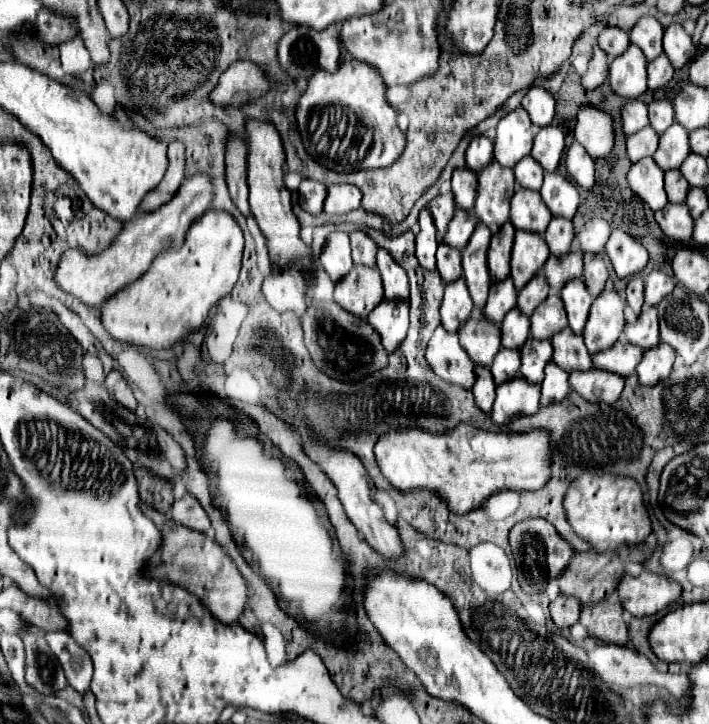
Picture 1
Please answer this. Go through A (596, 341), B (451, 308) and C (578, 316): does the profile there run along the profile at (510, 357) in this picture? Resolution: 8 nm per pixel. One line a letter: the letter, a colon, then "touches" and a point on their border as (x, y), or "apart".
A: apart
B: apart
C: apart

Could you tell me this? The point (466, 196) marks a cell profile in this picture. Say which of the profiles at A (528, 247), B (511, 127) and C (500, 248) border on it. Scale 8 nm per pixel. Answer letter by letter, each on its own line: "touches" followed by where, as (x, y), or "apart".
A: apart
B: apart
C: apart

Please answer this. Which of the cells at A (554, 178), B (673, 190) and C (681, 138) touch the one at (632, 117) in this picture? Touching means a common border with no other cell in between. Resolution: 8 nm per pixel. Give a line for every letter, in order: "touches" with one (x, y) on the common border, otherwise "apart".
A: apart
B: apart
C: apart

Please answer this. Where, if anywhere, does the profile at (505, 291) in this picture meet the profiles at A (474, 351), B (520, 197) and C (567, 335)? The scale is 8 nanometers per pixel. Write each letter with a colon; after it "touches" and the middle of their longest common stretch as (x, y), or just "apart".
A: touches (489, 320)
B: apart
C: apart

